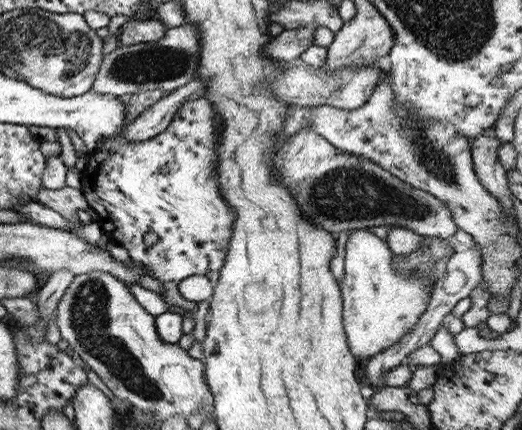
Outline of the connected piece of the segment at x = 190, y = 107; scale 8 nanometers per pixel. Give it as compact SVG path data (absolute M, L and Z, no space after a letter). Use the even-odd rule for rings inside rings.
M135 90L134 92L123 94L118 96L118 100L124 105L124 120L120 125L121 130L117 130L115 137L107 138L107 141L103 145L99 145L95 151L92 151L88 154L88 165L85 165L85 168L79 172L81 179L80 190L85 197L85 201L88 204L88 208L94 211L97 219L94 221L102 229L103 233L107 234L111 241L118 242L121 247L124 247L127 250L127 253L135 266L147 270L149 277L157 280L161 287L163 288L163 293L160 293L162 300L166 303L167 306L178 305L181 309L195 310L197 303L193 301L187 301L183 299L178 292L178 285L185 277L191 277L191 275L203 275L205 278L209 279L212 283L215 283L219 277L220 267L223 265L223 260L226 254L226 247L231 235L232 230L232 219L235 217L233 210L225 204L223 200L223 195L218 191L217 183L217 172L215 172L215 167L217 166L217 154L215 154L215 147L217 147L217 133L218 131L218 119L216 119L216 113L212 105L203 97L193 98L189 101L184 101L179 109L175 110L175 113L172 115L171 121L167 124L167 127L159 135L147 139L145 141L125 141L123 137L123 128L127 127L136 117L144 110L151 107L157 100L161 99L168 91L163 90ZM151 231L157 235L157 240L152 245L145 245L143 243L143 235Z

